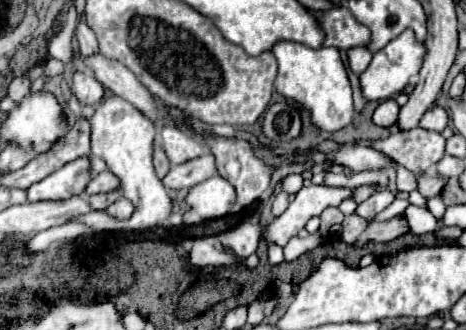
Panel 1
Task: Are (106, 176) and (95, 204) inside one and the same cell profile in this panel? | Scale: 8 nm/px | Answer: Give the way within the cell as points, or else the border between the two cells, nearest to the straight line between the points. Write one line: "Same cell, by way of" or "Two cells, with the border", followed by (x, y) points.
Two cells, with the border (86, 196), (112, 193), (113, 191), (116, 191), (118, 193)

